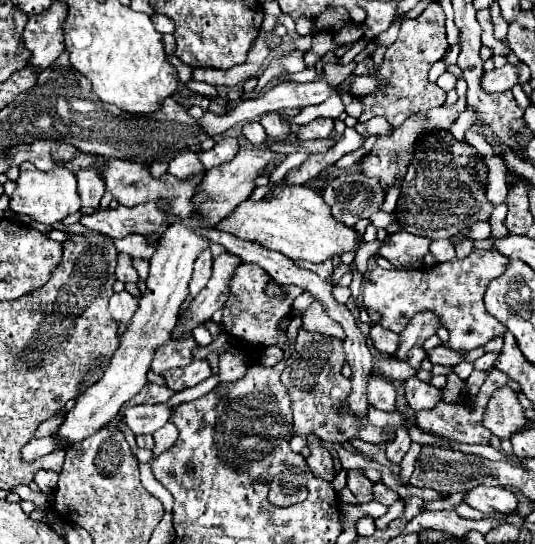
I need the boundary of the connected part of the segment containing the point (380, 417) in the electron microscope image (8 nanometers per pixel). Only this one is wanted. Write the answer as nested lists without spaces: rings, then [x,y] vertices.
[[[369,405],[367,410],[367,418],[371,424],[378,427],[385,427],[390,425],[395,429],[399,428],[404,424],[400,413],[396,412],[384,412]]]

